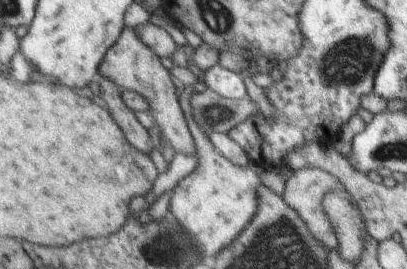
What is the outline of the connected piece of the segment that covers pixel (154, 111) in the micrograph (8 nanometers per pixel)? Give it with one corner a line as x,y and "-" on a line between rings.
125,26
119,40
107,53
99,71
104,78
113,81
120,89
142,94
147,99
151,105
149,115
154,119
156,130
163,135
163,146
178,154
196,154
196,143
190,133
184,111
178,103
179,95
171,73
160,63
160,58
152,49
140,39
135,28

